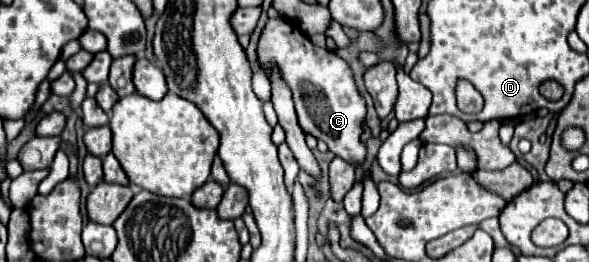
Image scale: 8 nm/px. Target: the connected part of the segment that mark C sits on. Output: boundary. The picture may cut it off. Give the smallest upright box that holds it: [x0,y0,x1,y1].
[256,16,366,166]

